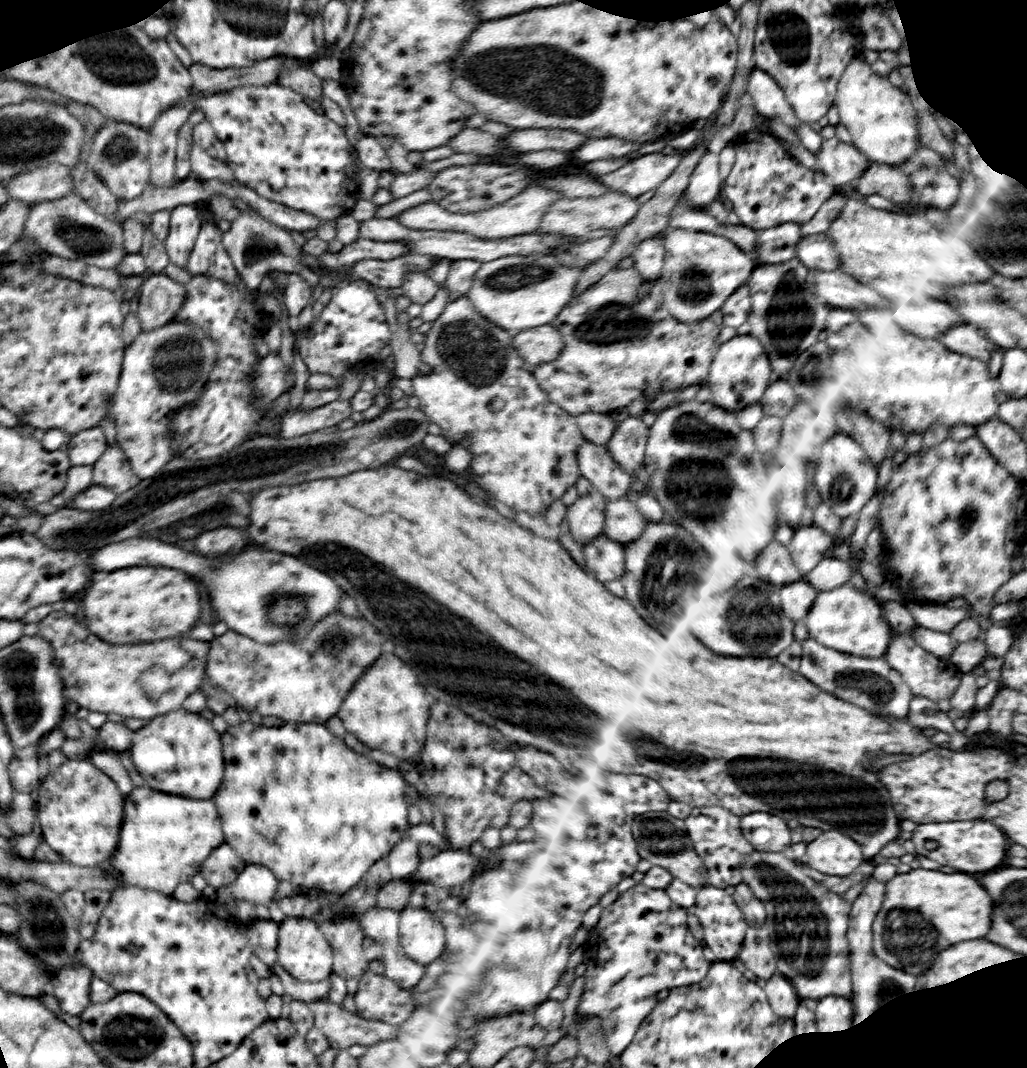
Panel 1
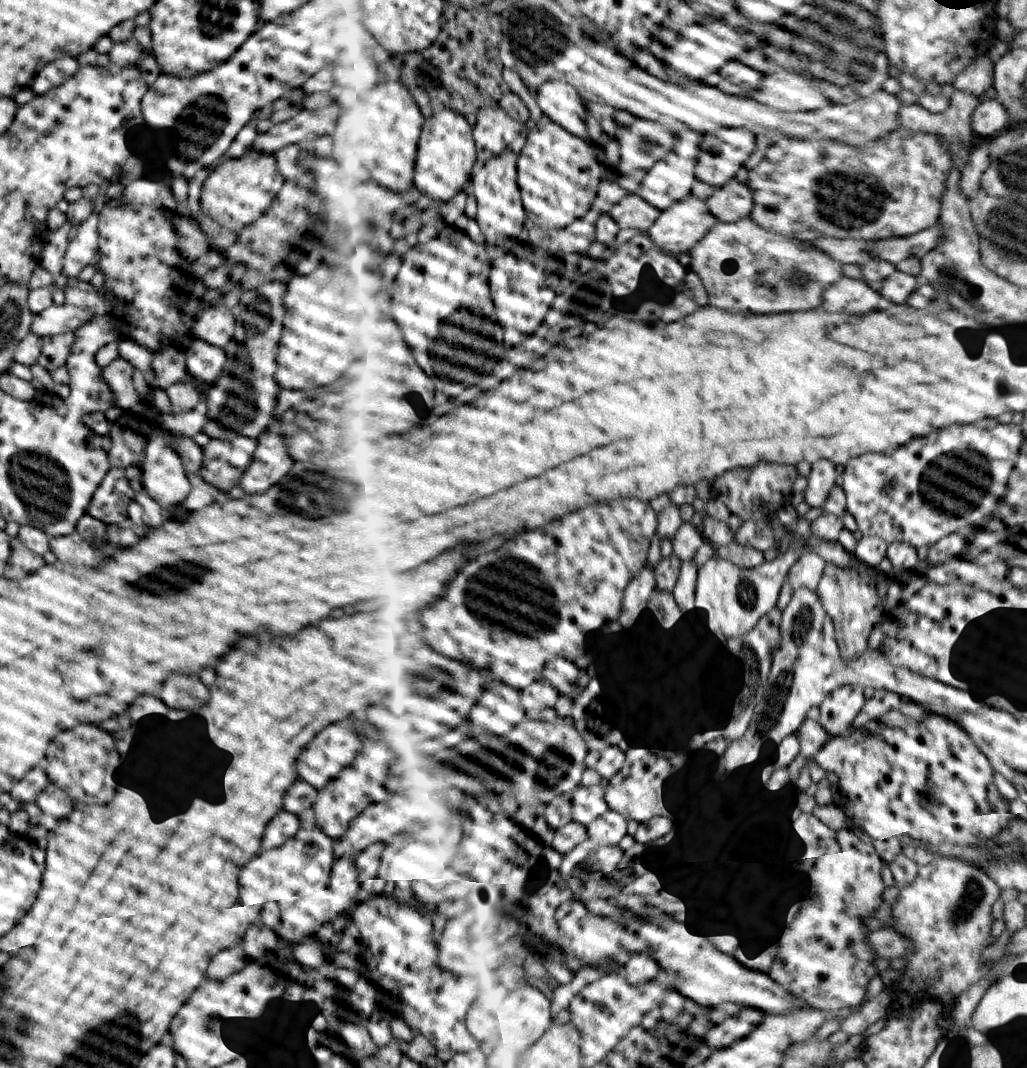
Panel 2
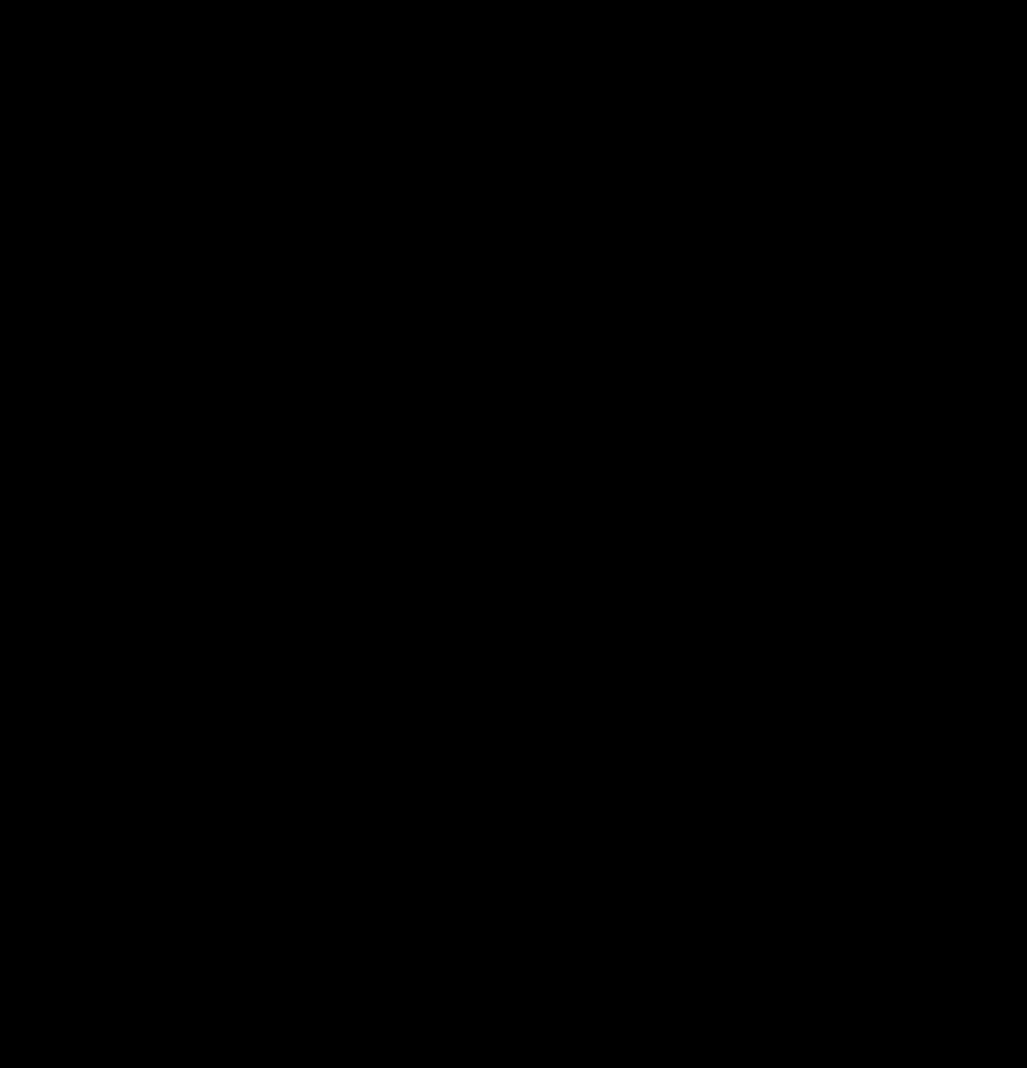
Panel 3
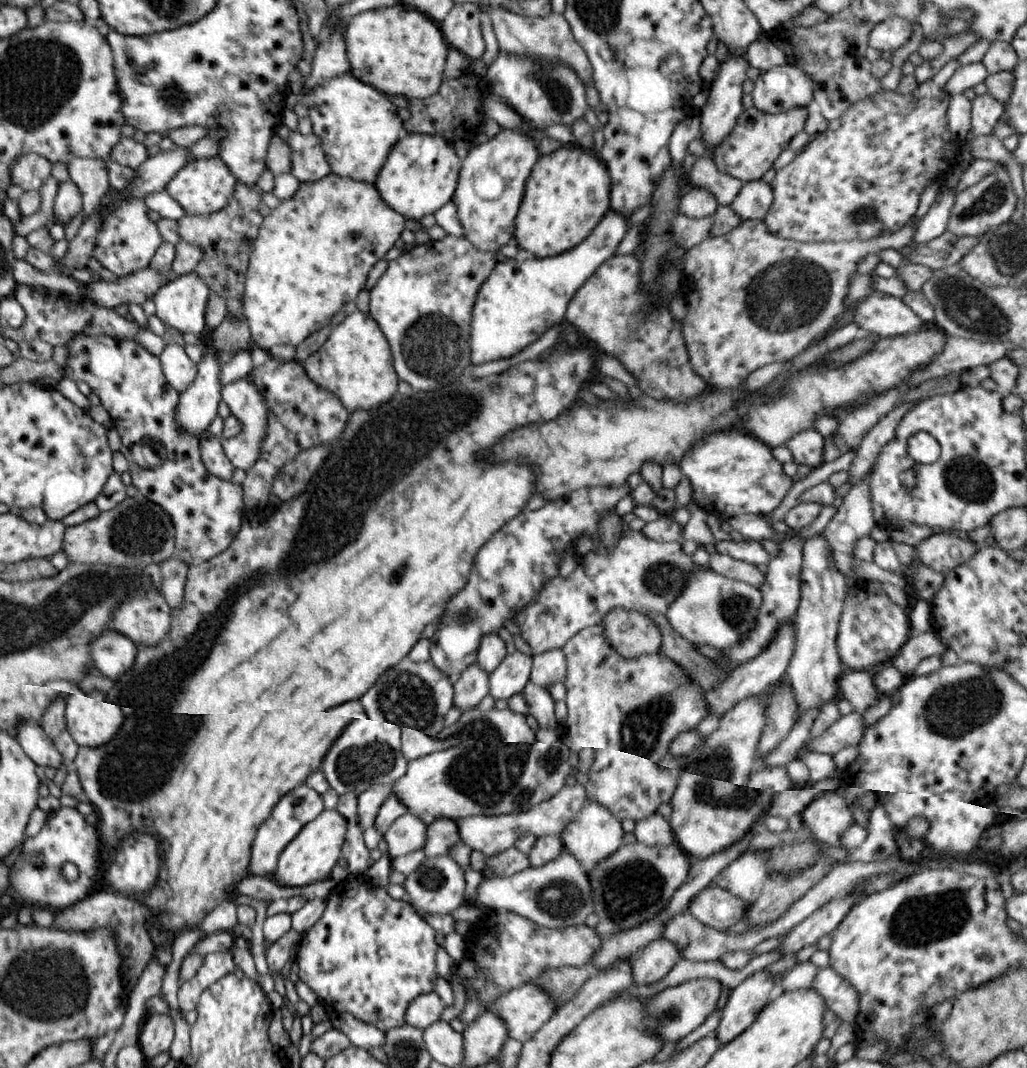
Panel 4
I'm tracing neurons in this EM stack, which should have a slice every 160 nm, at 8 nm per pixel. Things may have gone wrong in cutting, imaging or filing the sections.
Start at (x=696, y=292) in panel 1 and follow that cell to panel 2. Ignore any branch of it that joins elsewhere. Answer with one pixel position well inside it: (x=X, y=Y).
(x=807, y=664)

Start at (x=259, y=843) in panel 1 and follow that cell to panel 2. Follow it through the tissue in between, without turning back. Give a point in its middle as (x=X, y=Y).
(x=330, y=312)

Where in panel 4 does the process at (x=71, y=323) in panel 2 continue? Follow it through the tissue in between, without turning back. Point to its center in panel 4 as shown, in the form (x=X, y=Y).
(x=137, y=288)

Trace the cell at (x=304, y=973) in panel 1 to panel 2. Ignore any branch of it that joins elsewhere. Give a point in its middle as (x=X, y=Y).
(x=238, y=193)

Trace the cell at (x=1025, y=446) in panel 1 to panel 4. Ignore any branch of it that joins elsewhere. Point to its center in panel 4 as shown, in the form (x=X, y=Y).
(x=427, y=1010)

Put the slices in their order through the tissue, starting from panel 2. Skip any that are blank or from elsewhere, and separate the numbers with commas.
2, 4, 1

